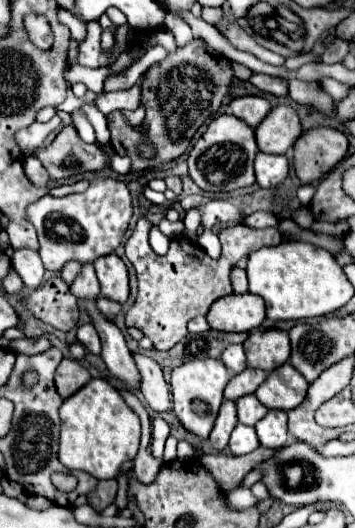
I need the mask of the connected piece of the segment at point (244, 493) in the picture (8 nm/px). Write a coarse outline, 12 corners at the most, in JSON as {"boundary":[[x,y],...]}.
{"boundary":[[249,488],[227,492],[227,502],[235,510],[259,504]]}

